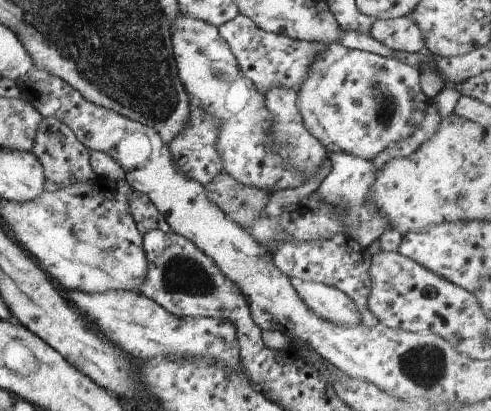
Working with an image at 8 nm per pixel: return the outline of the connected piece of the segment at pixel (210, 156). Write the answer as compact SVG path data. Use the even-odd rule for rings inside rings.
M189 97L189 113L190 121L181 133L168 144L168 147L181 172L206 187L224 170L221 157L216 149L216 142L220 135L220 122L199 107L198 100L193 97Z

